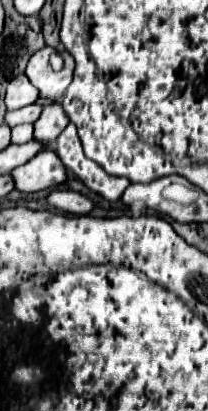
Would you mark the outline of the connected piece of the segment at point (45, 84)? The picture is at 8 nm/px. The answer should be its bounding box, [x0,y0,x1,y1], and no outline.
[27,47,73,101]

